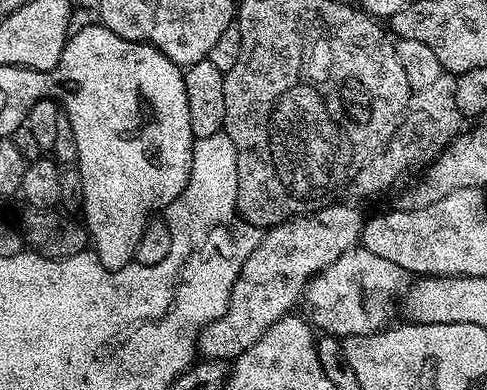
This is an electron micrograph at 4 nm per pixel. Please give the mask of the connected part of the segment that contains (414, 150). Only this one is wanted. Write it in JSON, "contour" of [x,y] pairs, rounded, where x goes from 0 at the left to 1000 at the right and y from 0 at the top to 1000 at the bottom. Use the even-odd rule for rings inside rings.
{"contour":[[[908,185],[893,213],[879,223],[842,236],[832,295],[815,318],[815,341],[778,390],[733,441],[729,477],[741,505],[774,505],[815,474],[840,444],[848,421],[871,426],[906,400],[940,351],[949,349],[951,303],[943,285],[943,264],[934,264],[934,223],[938,197],[928,187]]]}

